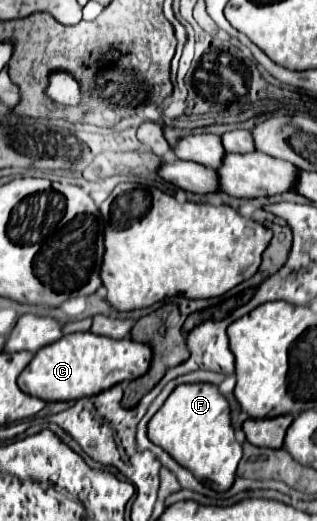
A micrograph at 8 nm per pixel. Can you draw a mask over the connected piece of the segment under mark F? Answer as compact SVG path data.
M181 384L177 386L171 396L165 400L165 404L157 410L157 414L149 420L147 424L147 436L153 444L161 446L167 450L169 456L173 456L183 468L191 470L197 480L215 490L215 492L225 492L231 488L235 480L235 470L241 460L241 444L235 440L235 432L231 426L231 416L229 416L229 404L225 396L217 390L213 384Z

